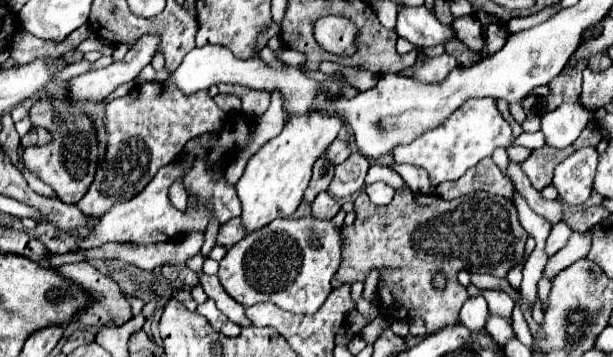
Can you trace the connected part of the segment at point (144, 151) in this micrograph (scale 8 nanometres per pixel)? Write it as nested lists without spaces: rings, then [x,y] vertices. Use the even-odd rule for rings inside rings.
[[[151,64],[145,66],[137,76],[143,85],[135,87],[131,93],[113,99],[107,105],[107,131],[109,131],[109,147],[105,155],[105,163],[99,167],[93,187],[89,193],[77,203],[81,211],[89,217],[99,217],[109,211],[113,203],[131,199],[155,177],[155,173],[177,159],[183,151],[185,143],[195,135],[219,131],[225,123],[227,113],[221,111],[207,91],[197,91],[191,95],[181,93],[175,85],[163,83],[171,72],[163,69],[155,71]]]

